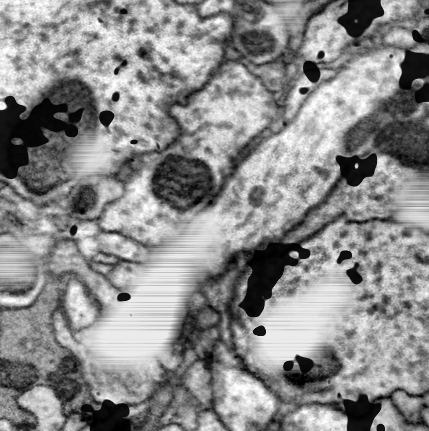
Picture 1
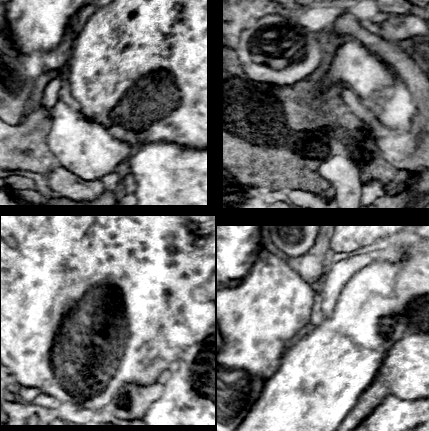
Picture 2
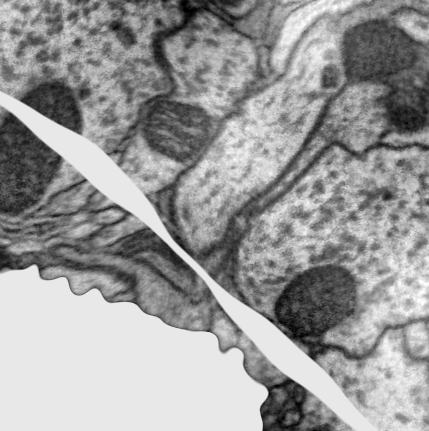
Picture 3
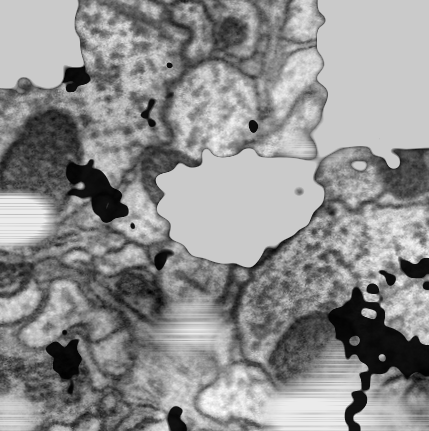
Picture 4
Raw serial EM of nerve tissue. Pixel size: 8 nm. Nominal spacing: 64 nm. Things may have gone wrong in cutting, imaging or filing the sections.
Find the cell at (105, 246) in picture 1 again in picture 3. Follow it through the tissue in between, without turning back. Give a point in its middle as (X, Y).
(110, 216)

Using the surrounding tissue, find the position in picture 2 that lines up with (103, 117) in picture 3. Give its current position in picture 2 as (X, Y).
(150, 344)

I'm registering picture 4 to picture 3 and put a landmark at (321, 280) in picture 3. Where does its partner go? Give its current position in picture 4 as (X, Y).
(323, 328)

